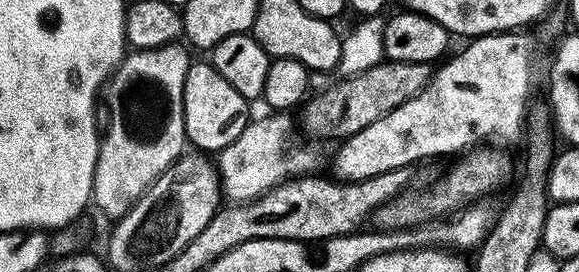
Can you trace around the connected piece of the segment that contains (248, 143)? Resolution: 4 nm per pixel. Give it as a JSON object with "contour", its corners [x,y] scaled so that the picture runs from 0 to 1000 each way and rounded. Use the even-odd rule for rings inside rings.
{"contour":[[[491,434],[451,438],[432,449],[430,467],[390,555],[380,559],[371,614],[378,632],[378,688],[396,728],[397,750],[432,746],[454,724],[463,702],[473,702],[503,658],[525,658],[549,640],[547,629],[560,592],[561,570],[547,540],[532,540],[515,518],[499,485],[499,467],[491,452]]]}

